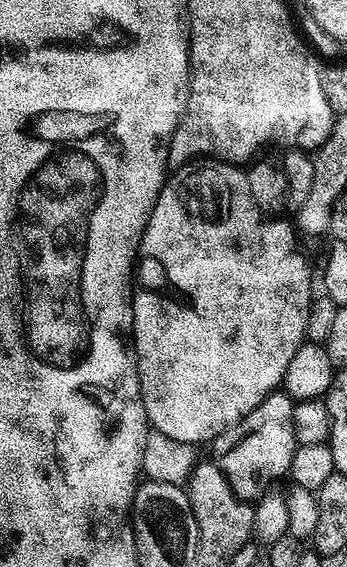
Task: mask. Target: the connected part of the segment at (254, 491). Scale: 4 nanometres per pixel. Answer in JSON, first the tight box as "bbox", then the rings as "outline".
{"bbox":[210,392,297,500],"outline":[[[277,392],[262,400],[254,412],[250,412],[238,424],[222,432],[210,443],[211,461],[224,473],[230,488],[245,500],[255,500],[273,485],[275,478],[284,478],[290,468],[297,445],[292,427],[292,403],[283,392]]]}

